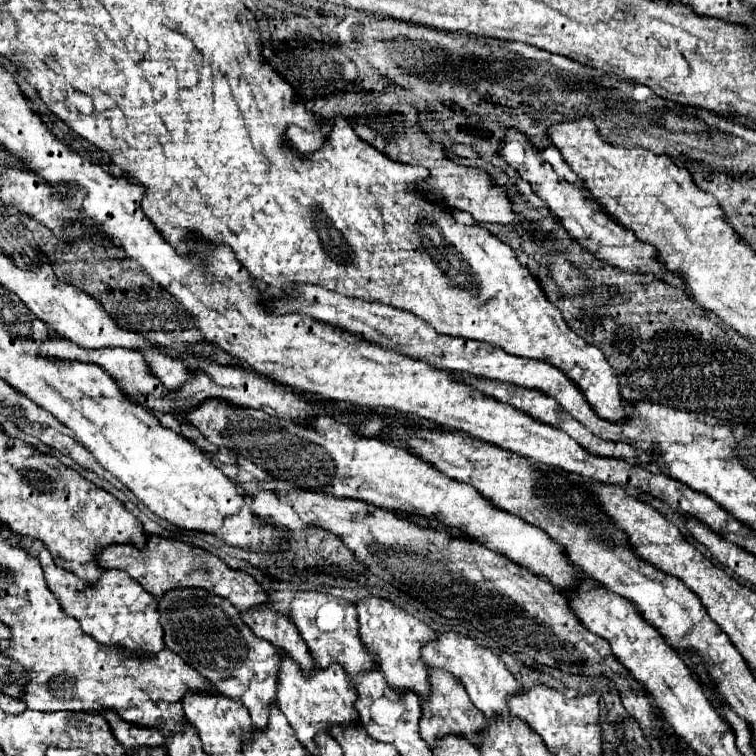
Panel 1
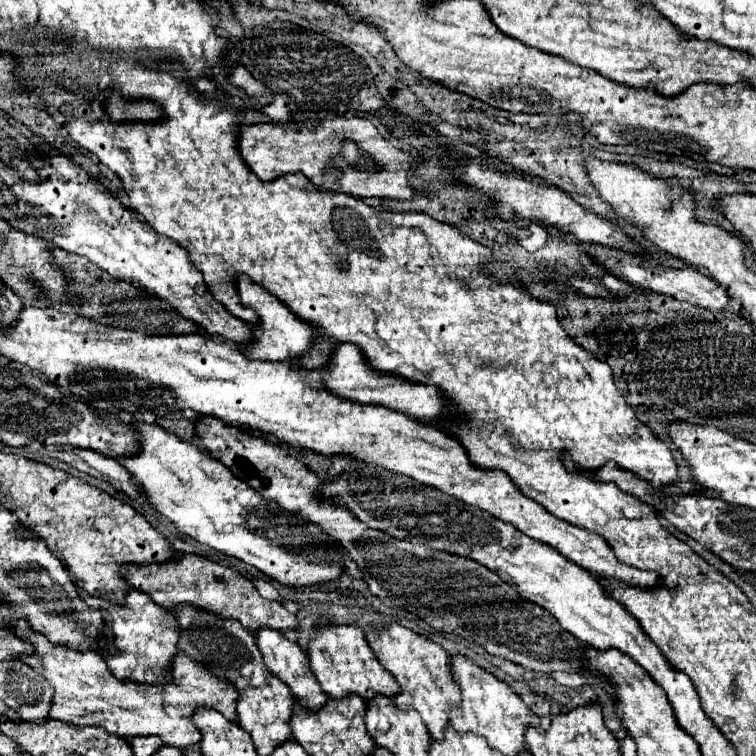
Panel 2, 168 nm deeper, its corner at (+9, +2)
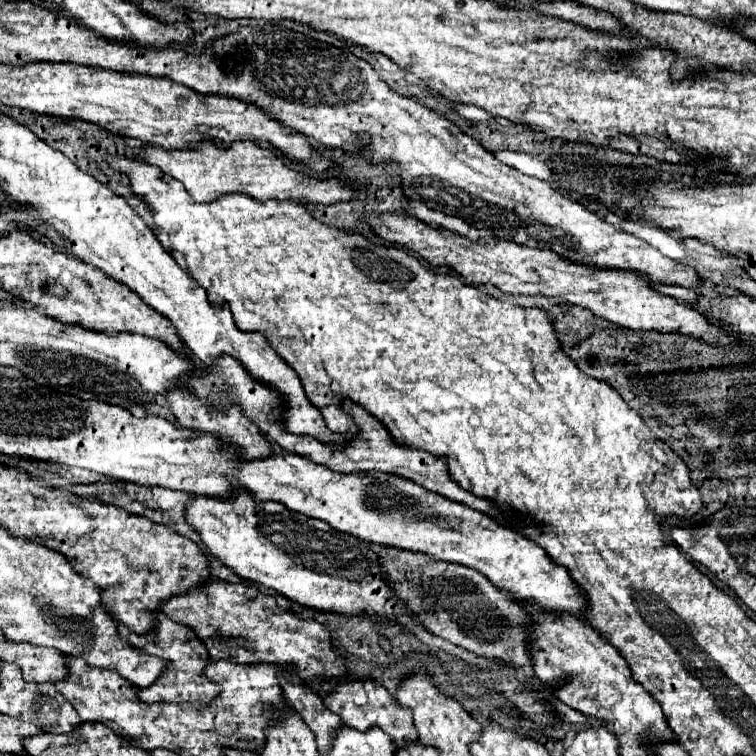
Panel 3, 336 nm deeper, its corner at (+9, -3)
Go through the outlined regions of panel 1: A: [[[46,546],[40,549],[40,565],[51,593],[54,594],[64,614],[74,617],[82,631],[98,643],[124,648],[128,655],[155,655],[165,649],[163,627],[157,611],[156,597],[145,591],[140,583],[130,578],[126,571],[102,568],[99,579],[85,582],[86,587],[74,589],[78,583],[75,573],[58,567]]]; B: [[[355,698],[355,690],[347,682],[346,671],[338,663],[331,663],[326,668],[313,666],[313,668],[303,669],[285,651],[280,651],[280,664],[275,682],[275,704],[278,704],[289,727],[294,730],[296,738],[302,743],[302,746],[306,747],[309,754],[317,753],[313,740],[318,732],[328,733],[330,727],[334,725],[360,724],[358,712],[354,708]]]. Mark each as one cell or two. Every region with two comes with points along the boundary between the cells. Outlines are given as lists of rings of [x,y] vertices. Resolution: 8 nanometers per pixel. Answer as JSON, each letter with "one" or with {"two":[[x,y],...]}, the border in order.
{"A":"one","B":"one"}

